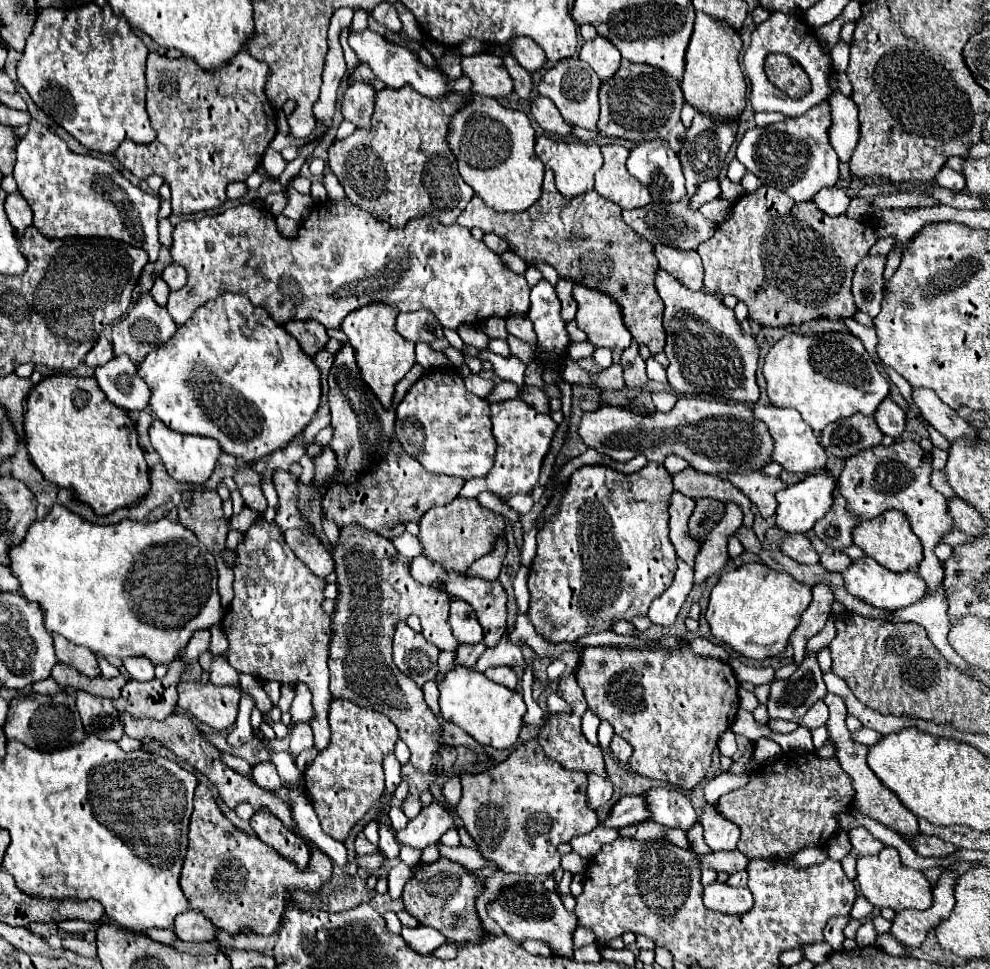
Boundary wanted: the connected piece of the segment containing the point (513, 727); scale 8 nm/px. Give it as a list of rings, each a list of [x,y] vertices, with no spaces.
[[[456,667],[440,685],[440,711],[444,721],[464,729],[476,743],[490,745],[494,749],[508,749],[516,743],[520,729],[524,727],[522,717],[526,713],[526,705],[522,695],[504,685],[492,683],[484,677],[484,673]]]

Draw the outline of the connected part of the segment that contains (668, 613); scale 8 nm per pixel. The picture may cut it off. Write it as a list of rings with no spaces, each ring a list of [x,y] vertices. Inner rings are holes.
[[[678,559],[678,571],[672,585],[650,605],[646,617],[656,625],[672,625],[692,587],[694,587],[694,571],[688,565],[680,563]]]

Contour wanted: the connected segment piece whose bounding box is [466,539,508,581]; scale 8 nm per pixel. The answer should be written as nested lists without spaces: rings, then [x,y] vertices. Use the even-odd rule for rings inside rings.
[[[498,539],[496,543],[496,549],[492,553],[488,553],[486,557],[480,557],[472,563],[472,567],[466,571],[468,575],[476,575],[476,577],[482,577],[482,579],[498,579],[500,575],[500,569],[502,569],[502,561],[506,557],[506,551],[508,551],[508,545],[506,545],[506,539]]]

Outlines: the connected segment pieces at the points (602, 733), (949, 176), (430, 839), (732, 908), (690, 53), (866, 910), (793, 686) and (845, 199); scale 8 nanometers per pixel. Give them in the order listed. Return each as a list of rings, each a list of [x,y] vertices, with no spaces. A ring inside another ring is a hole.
[[[602,721],[600,727],[598,727],[598,743],[600,743],[602,749],[608,749],[608,743],[610,743],[610,739],[612,739],[612,735],[614,735],[612,725],[610,725],[608,721]]]
[[[944,165],[944,171],[940,171],[934,177],[934,185],[950,189],[950,191],[964,191],[966,189],[966,179],[964,179],[962,173],[958,173],[958,171]]]
[[[432,801],[432,805],[424,807],[420,815],[408,821],[408,825],[402,831],[396,831],[394,839],[398,845],[424,849],[428,845],[438,843],[448,829],[456,829],[456,821],[446,819],[446,811],[436,801]]]
[[[714,881],[704,887],[704,905],[712,911],[738,915],[752,909],[752,893],[746,887],[730,887],[728,883]]]
[[[696,13],[694,33],[686,49],[686,69],[680,87],[686,103],[714,121],[740,119],[746,107],[746,83],[738,65],[740,49],[742,39],[736,31],[704,13]]]
[[[858,895],[850,915],[852,915],[854,919],[866,919],[866,917],[872,913],[872,909],[874,909],[874,905],[872,905],[872,903],[870,903],[870,901],[868,901],[864,895]]]
[[[806,657],[788,681],[772,683],[768,713],[770,717],[796,723],[796,719],[802,719],[806,711],[826,693],[826,683],[822,681],[822,671],[816,657]]]
[[[826,187],[820,189],[814,199],[816,207],[820,211],[824,211],[826,215],[844,215],[848,205],[850,205],[850,197],[840,189],[840,187]]]

